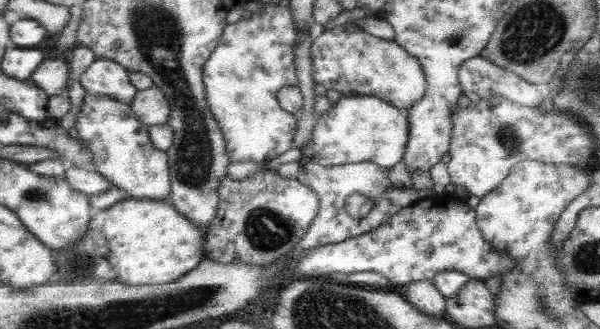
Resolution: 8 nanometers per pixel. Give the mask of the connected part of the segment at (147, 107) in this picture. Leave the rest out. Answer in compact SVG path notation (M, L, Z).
M155 86L138 91L130 102L130 107L146 127L167 123L171 114L165 93Z

